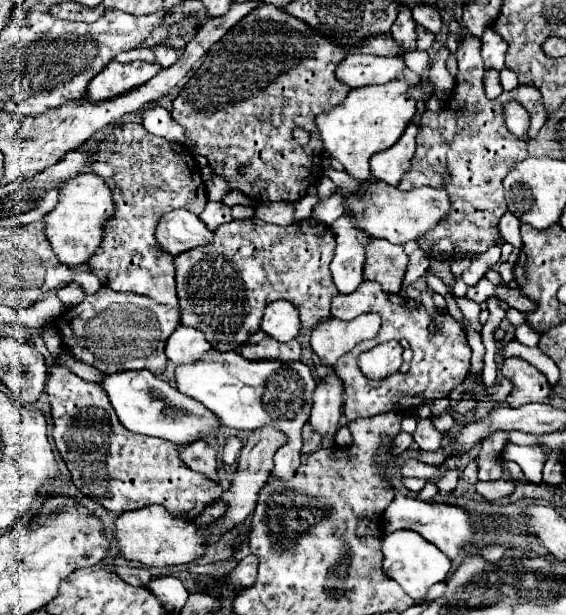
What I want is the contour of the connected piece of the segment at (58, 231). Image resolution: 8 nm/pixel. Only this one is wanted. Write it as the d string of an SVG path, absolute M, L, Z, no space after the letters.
M80 173L68 179L68 183L60 187L58 205L44 217L44 233L60 263L70 267L86 263L96 253L102 241L104 223L108 221L110 213L114 213L114 201L112 191L104 183L104 179L96 177L94 173Z

